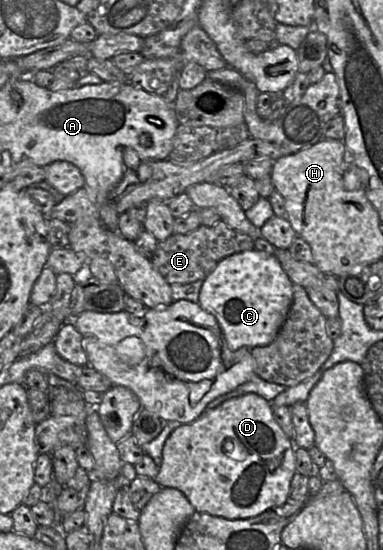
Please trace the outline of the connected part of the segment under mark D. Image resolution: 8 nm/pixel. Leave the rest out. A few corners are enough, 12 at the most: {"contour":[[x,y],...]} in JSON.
{"contour":[[256,393],[181,424],[154,480],[197,512],[288,501],[293,440]]}

